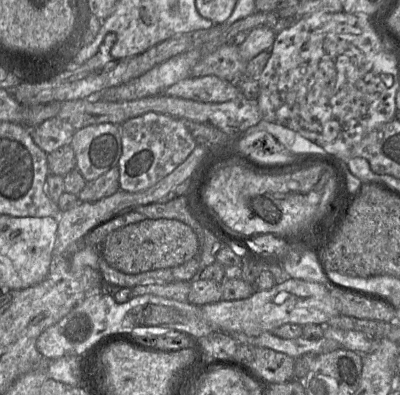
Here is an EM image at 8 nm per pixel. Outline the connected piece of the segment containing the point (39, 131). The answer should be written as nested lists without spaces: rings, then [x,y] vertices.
[[[55,117],[37,125],[30,134],[35,144],[50,154],[64,145],[70,145],[74,132],[69,123]]]

